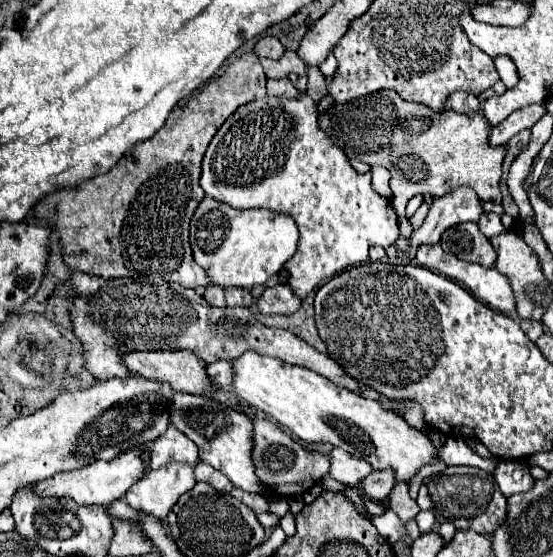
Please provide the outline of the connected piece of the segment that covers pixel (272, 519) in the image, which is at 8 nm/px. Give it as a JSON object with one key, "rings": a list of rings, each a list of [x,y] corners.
{"rings":[[[263,513],[263,515],[259,515],[257,517],[259,519],[259,523],[265,527],[265,531],[267,531],[267,535],[265,537],[269,537],[269,533],[271,533],[271,529],[275,529],[277,525],[279,525],[279,515],[275,515],[275,513]]]}

